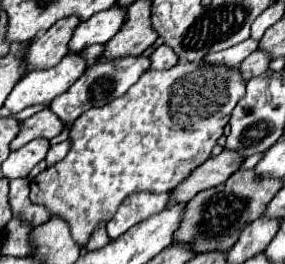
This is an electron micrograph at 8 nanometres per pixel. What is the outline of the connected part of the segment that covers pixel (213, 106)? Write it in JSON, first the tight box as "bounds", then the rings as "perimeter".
{"bounds":[31,61,245,245],"perimeter":[[[193,61],[193,63],[177,63],[175,67],[167,69],[167,71],[145,71],[141,75],[141,79],[129,87],[129,91],[125,95],[121,95],[119,99],[103,105],[103,107],[93,107],[89,111],[85,111],[71,127],[71,151],[67,153],[67,157],[51,167],[47,167],[45,171],[41,171],[33,181],[31,181],[31,201],[37,203],[37,205],[43,205],[51,217],[59,217],[63,221],[67,221],[69,225],[69,231],[71,231],[71,237],[77,245],[87,245],[87,241],[91,239],[93,231],[99,227],[99,225],[107,225],[113,215],[117,213],[119,205],[133,193],[141,193],[141,191],[147,191],[147,193],[169,193],[173,187],[177,187],[195,167],[199,167],[205,159],[209,159],[211,155],[211,149],[217,145],[217,139],[223,135],[223,129],[231,117],[231,111],[233,107],[237,105],[237,101],[245,95],[245,85],[243,85],[243,79],[239,77],[237,69],[227,69],[227,67],[215,67],[215,65],[201,65],[199,61]]]}

